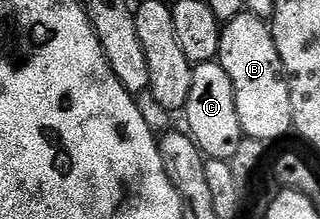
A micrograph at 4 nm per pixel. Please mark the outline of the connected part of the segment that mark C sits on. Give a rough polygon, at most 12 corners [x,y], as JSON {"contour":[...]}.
{"contour":[[220,62],[194,66],[183,118],[206,159],[235,157],[243,136]]}

